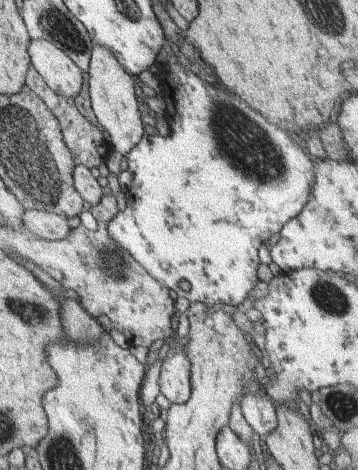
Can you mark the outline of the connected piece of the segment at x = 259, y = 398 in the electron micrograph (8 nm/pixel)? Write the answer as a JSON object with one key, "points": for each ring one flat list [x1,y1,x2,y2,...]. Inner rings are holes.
{"points":[[263,391,241,399,242,415,252,427,255,437,267,436,277,428,275,403]]}

